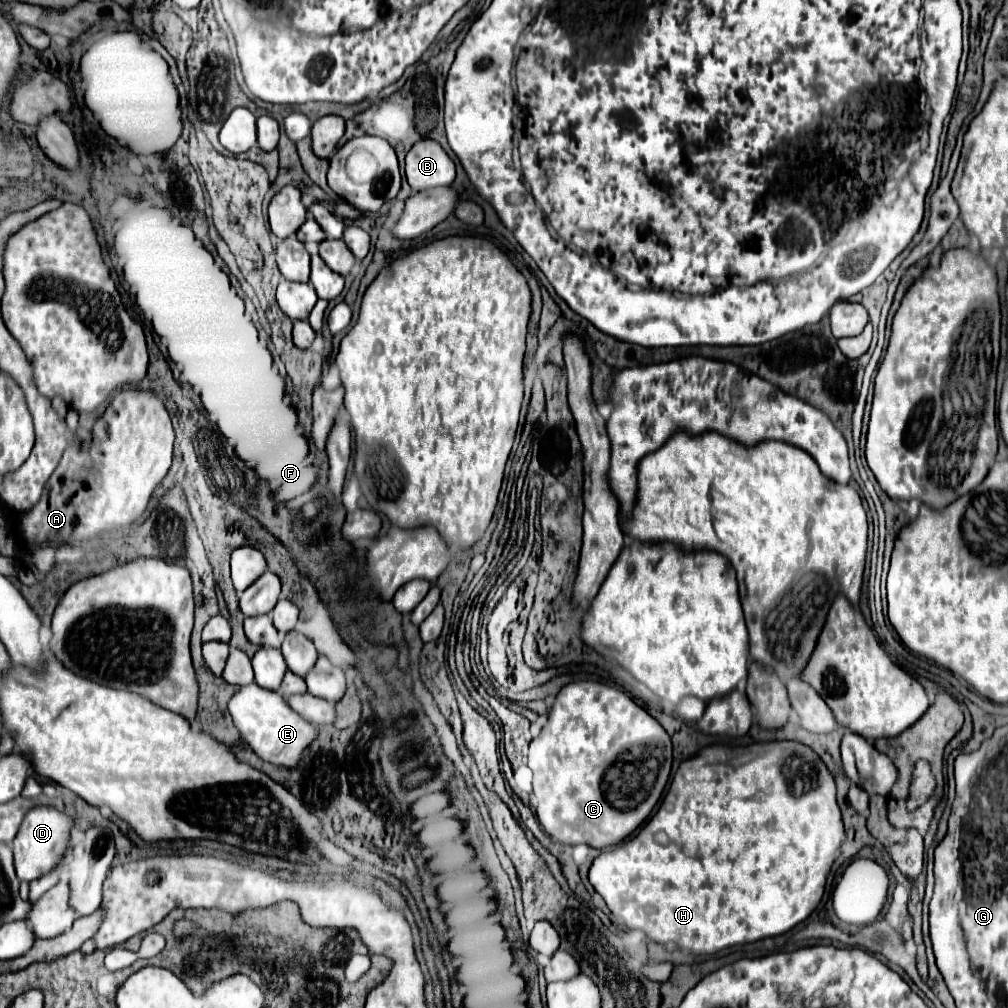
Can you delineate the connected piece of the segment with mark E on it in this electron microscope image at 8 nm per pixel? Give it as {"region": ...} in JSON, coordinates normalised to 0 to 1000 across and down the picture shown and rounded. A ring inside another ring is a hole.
{"region":[[[256,679],[238,681],[226,696],[226,706],[242,736],[260,754],[276,760],[294,760],[294,756],[300,752],[300,746],[313,732],[313,720],[310,720],[298,708],[294,708],[276,687],[258,683]]]}

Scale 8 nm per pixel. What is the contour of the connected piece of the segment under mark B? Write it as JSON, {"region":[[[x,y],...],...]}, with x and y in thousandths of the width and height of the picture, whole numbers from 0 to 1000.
{"region":[[[417,139],[403,153],[403,177],[411,190],[446,185],[450,175],[450,161],[431,139]]]}

